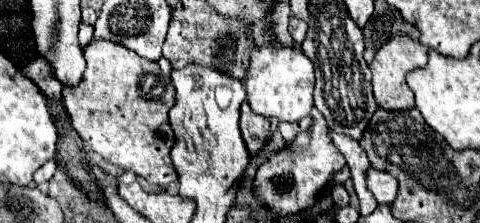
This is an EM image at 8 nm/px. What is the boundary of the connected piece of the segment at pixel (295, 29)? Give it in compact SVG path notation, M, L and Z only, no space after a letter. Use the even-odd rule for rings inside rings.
M291 16L291 20L289 20L289 34L293 36L295 42L301 44L305 40L305 34L307 34L307 24L301 18Z

